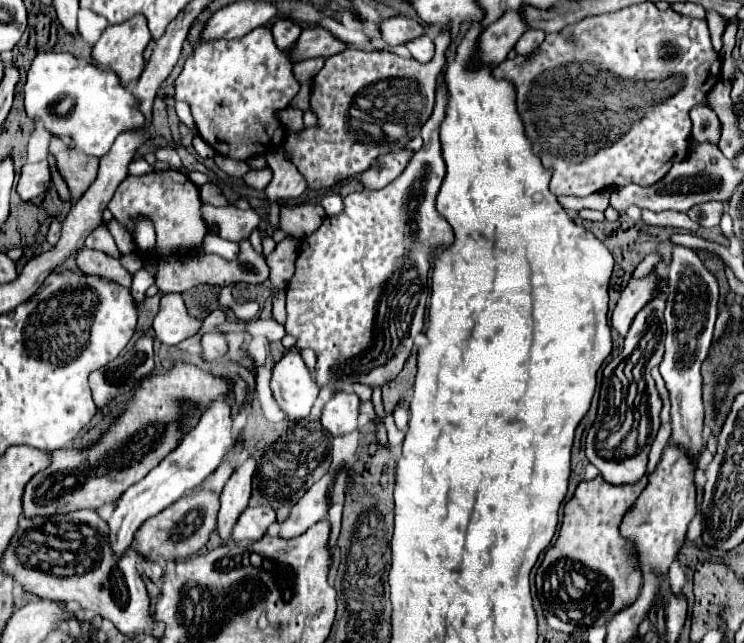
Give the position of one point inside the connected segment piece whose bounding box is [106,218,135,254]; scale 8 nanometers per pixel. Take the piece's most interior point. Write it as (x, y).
(123, 240)

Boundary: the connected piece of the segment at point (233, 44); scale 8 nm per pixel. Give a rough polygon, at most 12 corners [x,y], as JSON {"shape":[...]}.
{"shape":[[271,27],[197,45],[175,81],[229,159],[281,149],[299,93]]}

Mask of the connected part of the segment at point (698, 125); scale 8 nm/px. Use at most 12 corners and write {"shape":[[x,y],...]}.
{"shape":[[693,107],[693,139],[719,143],[721,123],[713,109]]}

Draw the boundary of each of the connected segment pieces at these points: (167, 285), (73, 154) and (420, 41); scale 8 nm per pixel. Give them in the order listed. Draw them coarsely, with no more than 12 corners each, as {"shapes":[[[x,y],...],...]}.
{"shapes":[[[249,239],[239,257],[195,255],[161,259],[157,287],[185,293],[199,285],[269,279],[265,257]],[[57,137],[55,167],[77,201],[95,181],[99,161]],[[427,35],[411,39],[407,49],[413,59],[427,63],[435,45]]]}

